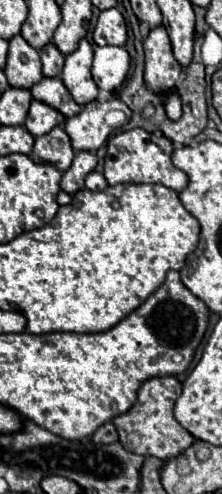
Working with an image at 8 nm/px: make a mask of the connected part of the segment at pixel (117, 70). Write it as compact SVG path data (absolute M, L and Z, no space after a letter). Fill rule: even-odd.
M95 47L93 81L103 91L121 87L129 71L129 53L123 47Z

